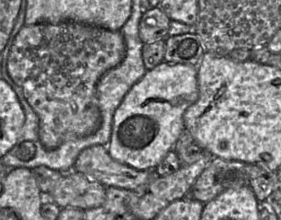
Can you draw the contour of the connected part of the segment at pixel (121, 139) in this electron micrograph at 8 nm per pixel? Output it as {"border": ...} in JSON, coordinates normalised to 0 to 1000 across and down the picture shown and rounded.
{"border":[[[573,282],[484,373],[413,495],[391,641],[381,677],[395,714],[484,773],[548,773],[591,700],[616,677],[630,632],[658,586],[655,514],[708,441],[701,300]]]}

